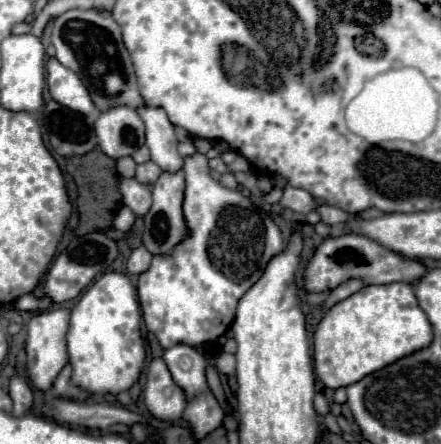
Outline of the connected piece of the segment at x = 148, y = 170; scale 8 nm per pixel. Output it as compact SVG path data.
M145 162L145 164L137 166L135 180L141 182L141 184L145 184L145 186L151 186L151 184L157 182L159 176L161 176L161 168L155 162Z

